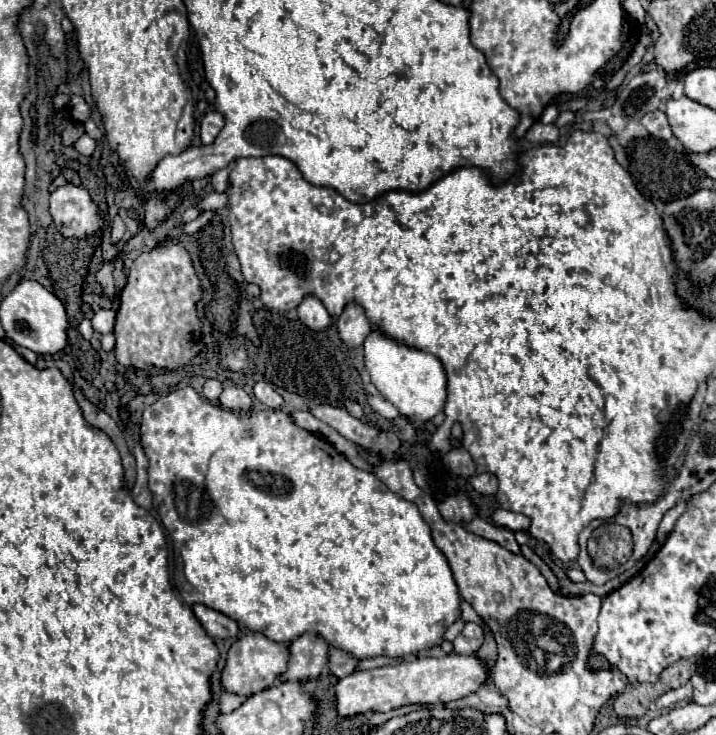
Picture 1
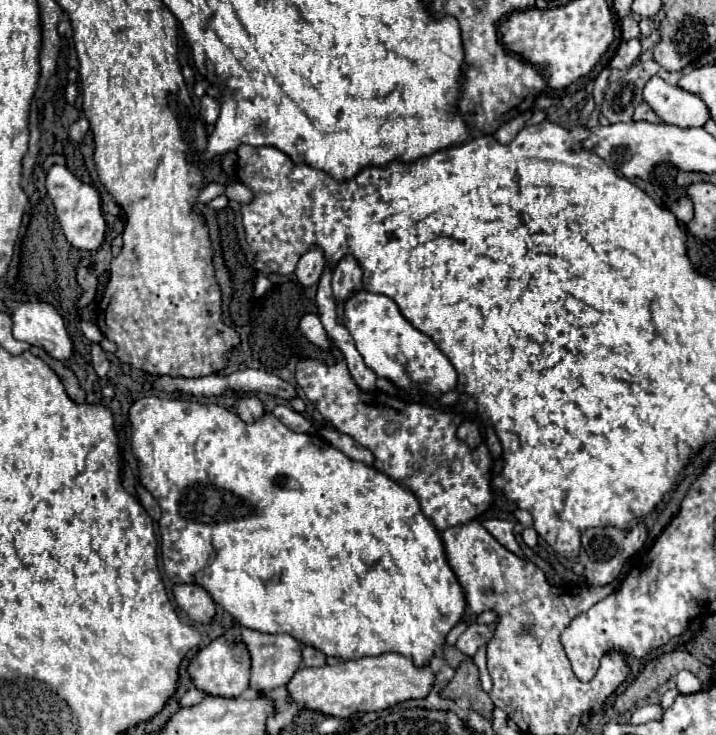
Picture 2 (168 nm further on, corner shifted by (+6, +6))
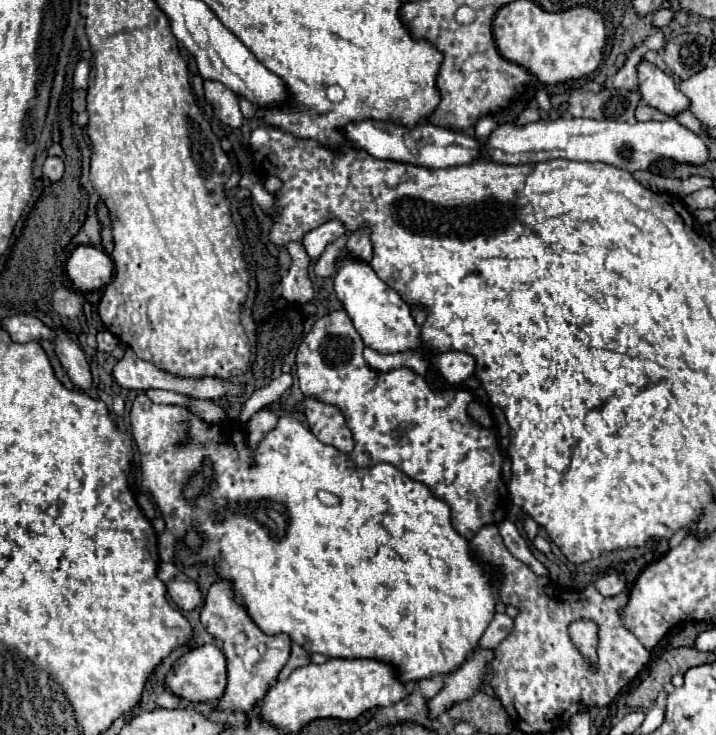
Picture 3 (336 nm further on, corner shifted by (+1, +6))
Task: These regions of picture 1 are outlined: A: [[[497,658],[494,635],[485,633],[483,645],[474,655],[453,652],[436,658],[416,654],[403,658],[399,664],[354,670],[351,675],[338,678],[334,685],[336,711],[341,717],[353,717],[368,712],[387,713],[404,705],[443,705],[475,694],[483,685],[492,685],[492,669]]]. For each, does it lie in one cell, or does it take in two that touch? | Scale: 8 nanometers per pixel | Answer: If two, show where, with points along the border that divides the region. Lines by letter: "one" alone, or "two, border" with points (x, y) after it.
A: two, border (476, 654), (476, 657), (485, 667), (486, 673), (482, 681), (483, 684)

